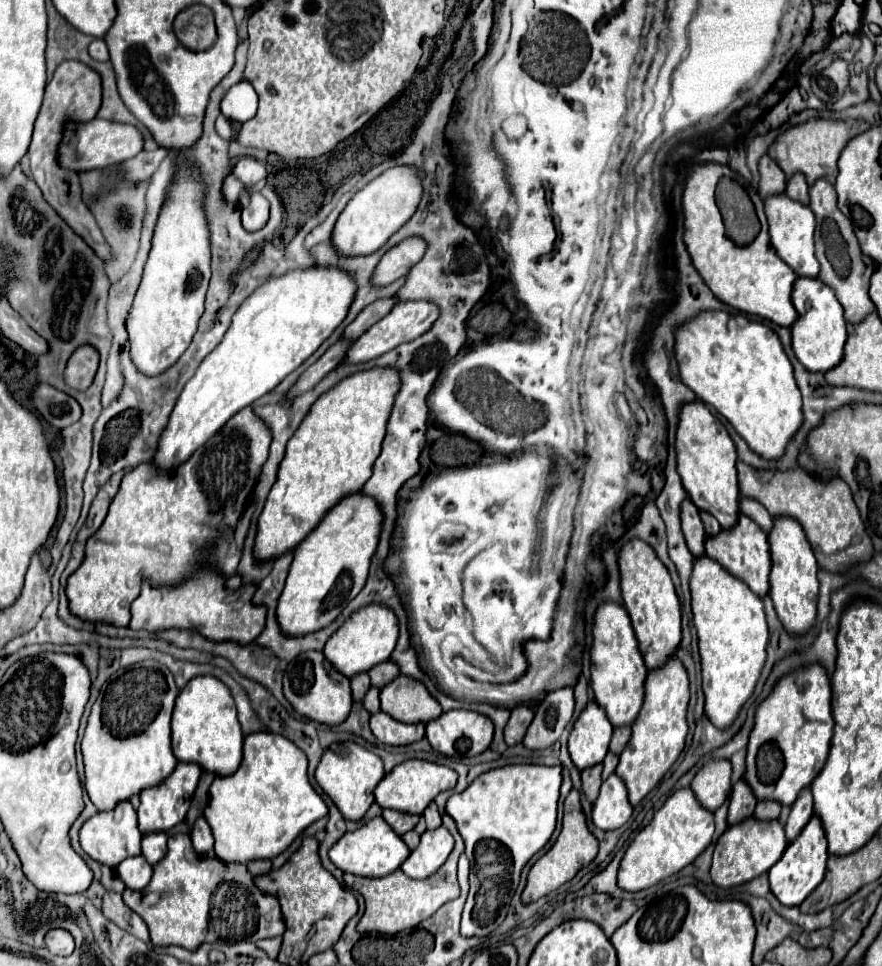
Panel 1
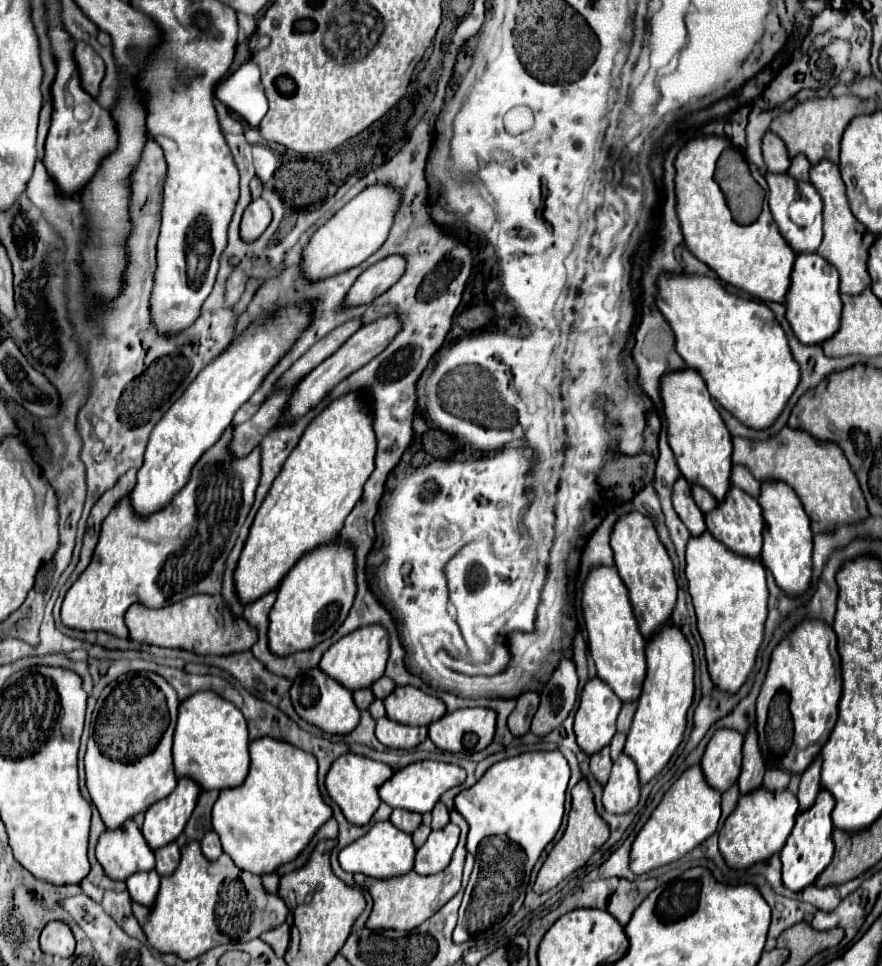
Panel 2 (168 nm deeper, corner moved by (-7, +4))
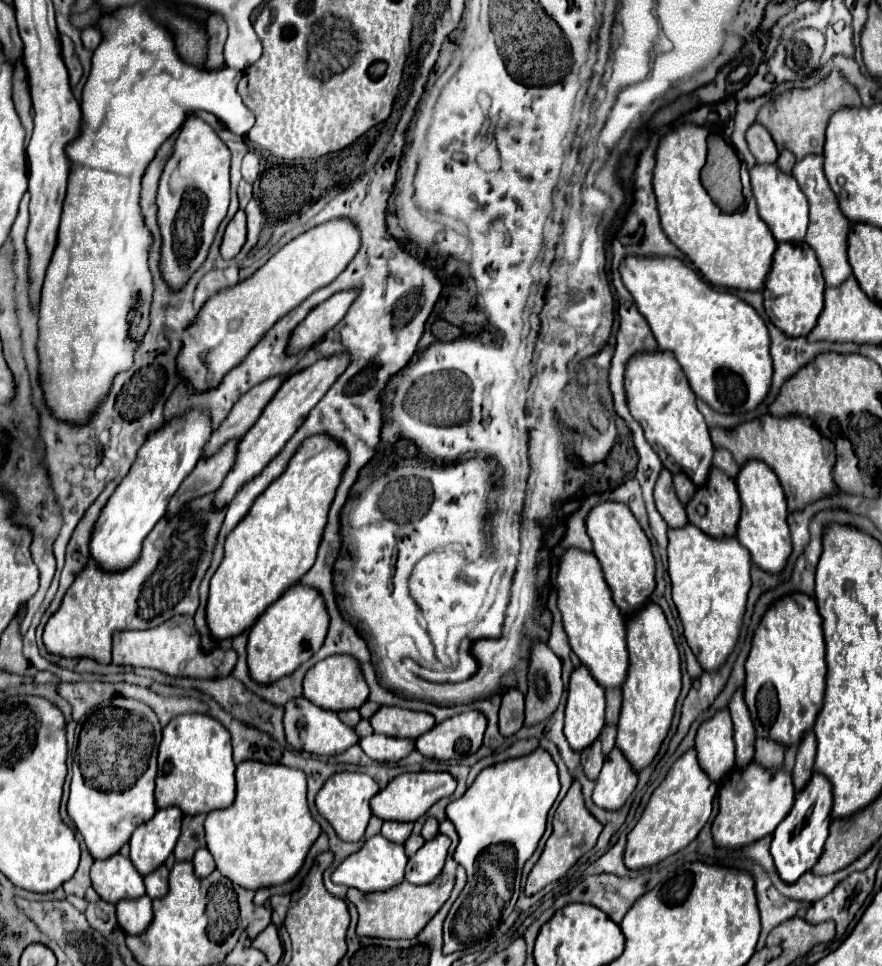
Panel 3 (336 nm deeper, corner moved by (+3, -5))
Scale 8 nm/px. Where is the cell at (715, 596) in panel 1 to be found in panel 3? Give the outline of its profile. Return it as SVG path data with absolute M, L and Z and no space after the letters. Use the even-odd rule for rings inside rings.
M694 524L668 528L668 574L684 636L702 668L720 668L740 636L750 590L750 552L734 538L712 538Z

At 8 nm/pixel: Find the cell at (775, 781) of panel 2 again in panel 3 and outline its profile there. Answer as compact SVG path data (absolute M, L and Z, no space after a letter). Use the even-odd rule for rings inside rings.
M758 738L756 740L756 752L754 752L754 760L758 764L762 764L764 768L778 768L784 760L784 744L776 742L776 740L768 740L768 738Z

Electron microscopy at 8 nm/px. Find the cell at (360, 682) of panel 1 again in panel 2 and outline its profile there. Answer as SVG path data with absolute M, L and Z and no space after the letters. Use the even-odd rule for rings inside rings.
M366 687L366 689L356 689L356 691L354 691L354 701L356 701L358 709L368 709L368 705L372 703L372 699L374 699L374 693L372 693L370 687Z

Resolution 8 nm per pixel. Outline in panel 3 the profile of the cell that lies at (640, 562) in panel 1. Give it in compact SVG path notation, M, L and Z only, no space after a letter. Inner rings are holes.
M600 502L594 506L586 518L586 530L592 540L592 552L598 558L606 584L612 590L612 600L620 608L624 616L630 616L640 606L650 600L654 592L654 556L650 548L650 540L646 538L644 530L636 522L630 508L622 502Z

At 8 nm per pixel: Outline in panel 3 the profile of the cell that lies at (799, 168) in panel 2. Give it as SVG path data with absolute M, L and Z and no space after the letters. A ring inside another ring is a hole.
M782 150L782 152L780 152L780 156L778 156L778 160L776 160L778 168L782 168L782 172L786 172L786 174L790 174L790 172L792 172L794 162L796 162L796 158L794 158L794 154L792 154L790 150Z

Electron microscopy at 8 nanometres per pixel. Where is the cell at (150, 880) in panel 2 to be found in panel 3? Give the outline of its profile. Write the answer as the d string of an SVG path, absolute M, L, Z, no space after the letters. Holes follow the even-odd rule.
M142 896L138 900L124 900L116 904L118 926L132 936L140 936L152 922L152 900Z

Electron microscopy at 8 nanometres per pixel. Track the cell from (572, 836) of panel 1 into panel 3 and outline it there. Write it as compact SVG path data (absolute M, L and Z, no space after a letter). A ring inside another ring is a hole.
M578 780L572 782L568 794L566 794L564 800L560 802L560 806L558 806L558 810L556 810L556 814L554 814L552 826L554 826L554 830L552 830L550 838L546 840L544 852L540 854L538 862L534 864L534 868L532 868L530 874L528 874L526 888L524 888L524 892L526 892L528 896L532 896L532 894L536 894L538 890L542 890L546 884L556 882L558 878L562 878L562 876L570 870L570 866L574 866L576 860L578 860L584 852L588 852L588 850L592 850L592 848L596 846L596 840L598 840L598 836L600 836L600 832L602 832L602 824L600 824L600 822L590 814L590 810L584 806L584 798L582 798L580 782L578 782Z

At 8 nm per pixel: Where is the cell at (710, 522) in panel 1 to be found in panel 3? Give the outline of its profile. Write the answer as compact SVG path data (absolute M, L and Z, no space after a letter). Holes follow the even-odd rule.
M682 472L674 474L674 490L676 490L676 496L682 500L682 504L686 504L686 500L696 492L696 484Z

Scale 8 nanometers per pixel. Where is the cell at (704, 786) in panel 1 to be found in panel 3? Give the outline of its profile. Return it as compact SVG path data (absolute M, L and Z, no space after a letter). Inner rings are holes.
M718 710L710 720L700 724L696 732L696 752L700 766L706 768L706 774L714 782L722 782L732 772L736 760L728 710Z

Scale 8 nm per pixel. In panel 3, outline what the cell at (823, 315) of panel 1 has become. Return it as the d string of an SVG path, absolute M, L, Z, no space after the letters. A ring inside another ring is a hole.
M782 242L778 244L778 250L774 252L774 260L770 266L770 272L764 282L764 308L768 318L782 330L786 336L806 336L812 328L814 322L818 320L822 312L822 302L824 302L824 278L822 278L822 268L816 260L816 254L810 254L810 246L802 244L792 244L792 242Z

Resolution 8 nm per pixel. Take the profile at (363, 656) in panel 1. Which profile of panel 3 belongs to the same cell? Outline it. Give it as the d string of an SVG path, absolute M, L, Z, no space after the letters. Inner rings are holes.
M332 656L326 660L320 660L304 680L304 694L306 700L316 704L318 708L330 710L330 712L342 712L350 708L360 708L368 698L368 688L364 682L362 672L358 672L358 664L354 660L346 660L346 656Z

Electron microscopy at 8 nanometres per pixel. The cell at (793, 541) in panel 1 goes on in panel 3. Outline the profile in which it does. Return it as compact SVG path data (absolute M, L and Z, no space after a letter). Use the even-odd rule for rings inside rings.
M748 460L740 466L740 472L736 476L736 486L742 504L742 514L736 530L738 542L750 550L752 562L758 568L766 572L780 572L786 566L786 560L792 552L792 542L786 522L786 514L788 514L786 496L776 474L762 460Z

